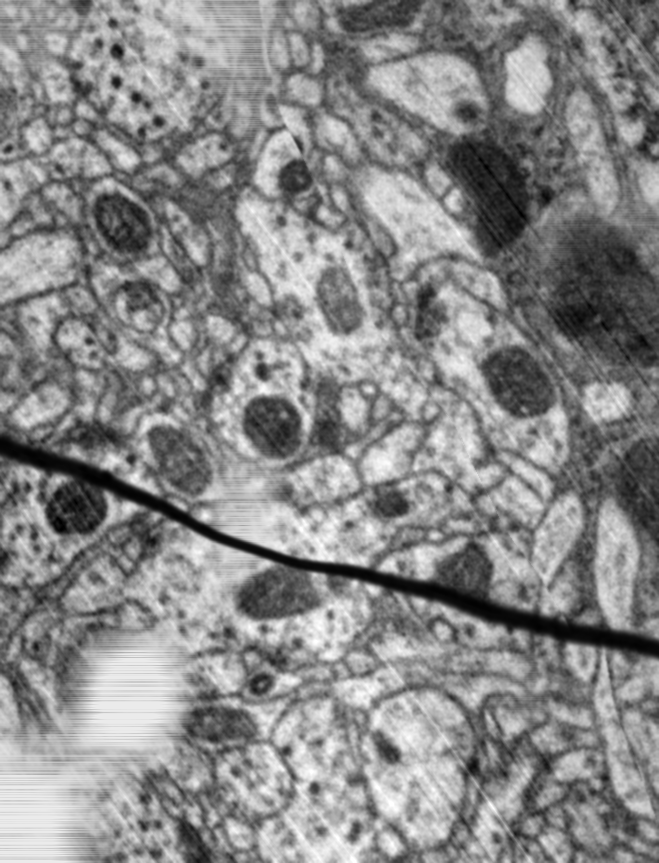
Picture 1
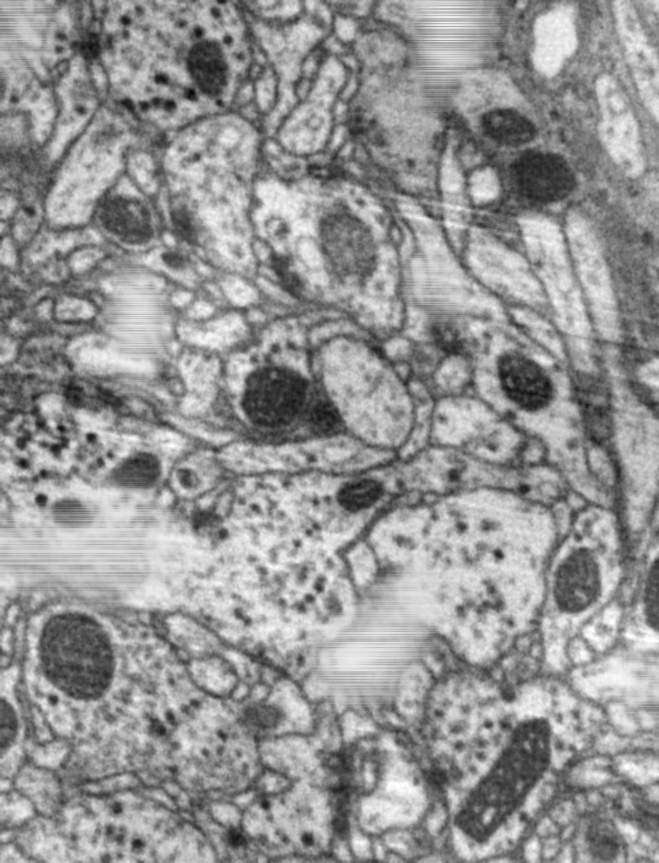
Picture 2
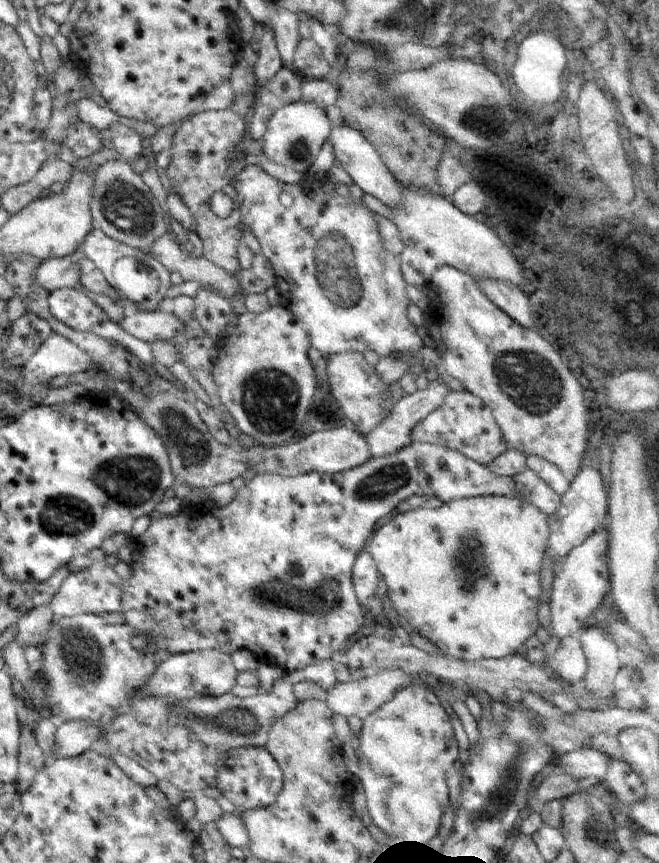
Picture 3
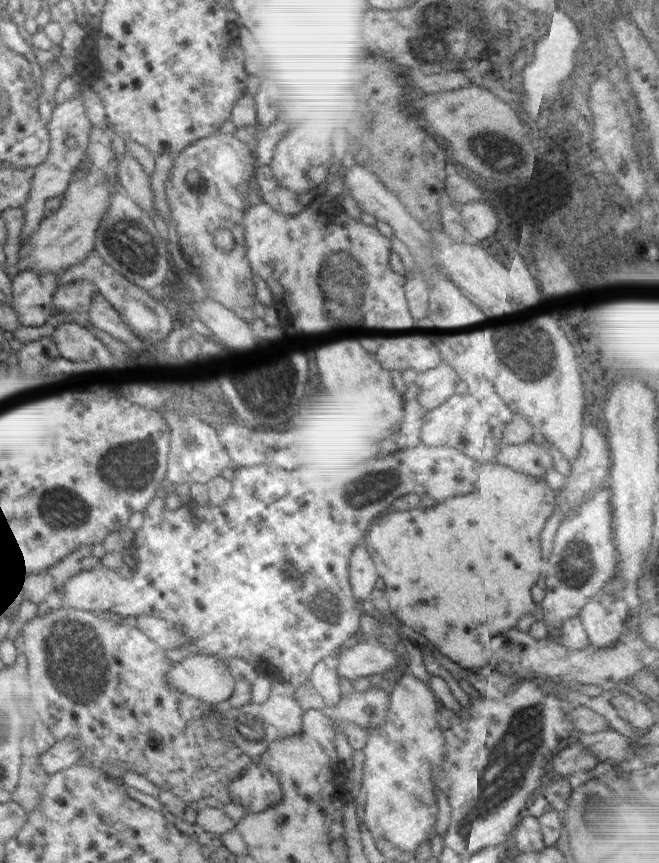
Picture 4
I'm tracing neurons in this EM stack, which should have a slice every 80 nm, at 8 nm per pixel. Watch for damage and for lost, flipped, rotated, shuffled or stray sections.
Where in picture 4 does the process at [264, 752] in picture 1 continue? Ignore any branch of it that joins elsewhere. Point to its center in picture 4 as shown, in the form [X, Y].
[257, 790]

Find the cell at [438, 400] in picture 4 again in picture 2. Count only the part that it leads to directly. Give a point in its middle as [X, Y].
[450, 379]

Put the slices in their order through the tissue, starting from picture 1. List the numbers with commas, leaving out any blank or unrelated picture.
1, 3, 4, 2

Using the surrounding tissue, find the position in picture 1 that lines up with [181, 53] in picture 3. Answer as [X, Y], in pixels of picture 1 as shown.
[184, 72]

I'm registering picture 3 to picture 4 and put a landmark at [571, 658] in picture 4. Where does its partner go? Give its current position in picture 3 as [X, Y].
[572, 679]

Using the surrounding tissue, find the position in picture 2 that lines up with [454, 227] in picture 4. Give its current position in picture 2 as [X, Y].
[453, 202]

